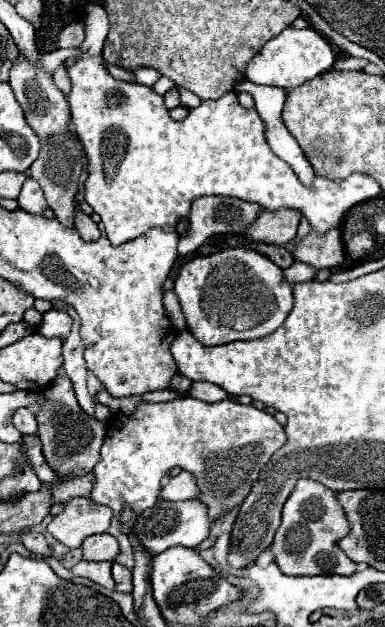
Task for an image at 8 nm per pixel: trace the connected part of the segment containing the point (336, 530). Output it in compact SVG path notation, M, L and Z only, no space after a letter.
M299 479L283 507L283 521L271 545L275 563L285 575L353 575L357 563L353 563L337 545L349 531L351 527L337 501L337 493L313 479Z

